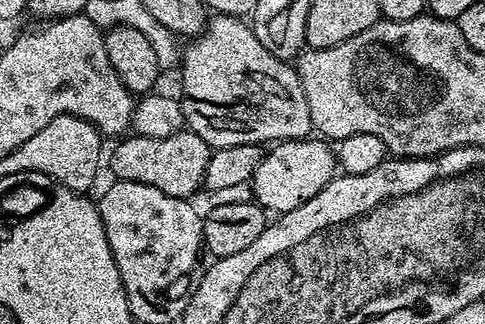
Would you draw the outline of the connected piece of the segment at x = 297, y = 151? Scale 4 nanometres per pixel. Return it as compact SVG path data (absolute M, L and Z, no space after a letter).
M324 139L312 140L281 141L273 144L269 153L267 150L261 156L250 182L257 205L276 215L289 213L314 199L314 195L318 195L318 191L322 191L322 187L337 176L338 162L333 146Z

